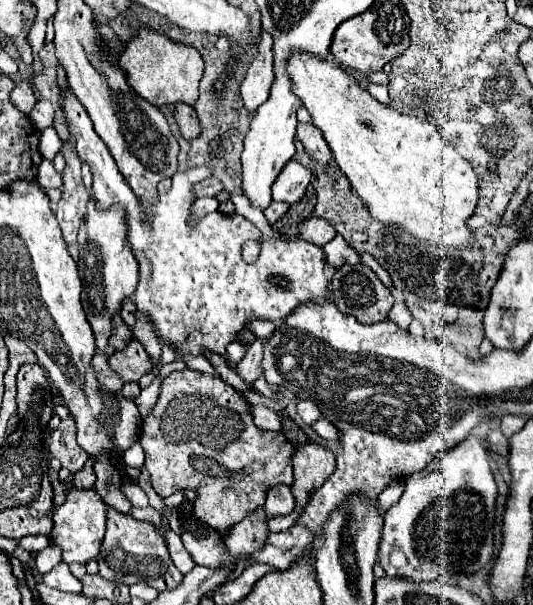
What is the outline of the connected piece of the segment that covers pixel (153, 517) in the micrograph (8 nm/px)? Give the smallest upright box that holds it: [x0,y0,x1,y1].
[132,507,162,529]

